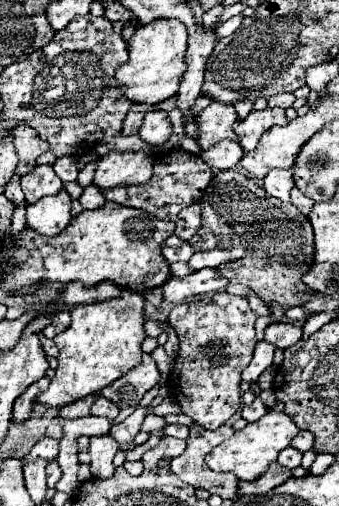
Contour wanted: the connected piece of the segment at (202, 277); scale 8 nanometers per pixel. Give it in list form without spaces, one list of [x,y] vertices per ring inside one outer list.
[[[201,269],[193,271],[185,277],[173,277],[167,279],[159,289],[163,291],[163,299],[171,303],[181,303],[183,299],[203,295],[203,293],[213,293],[213,291],[223,291],[229,281],[219,277],[215,269]]]

